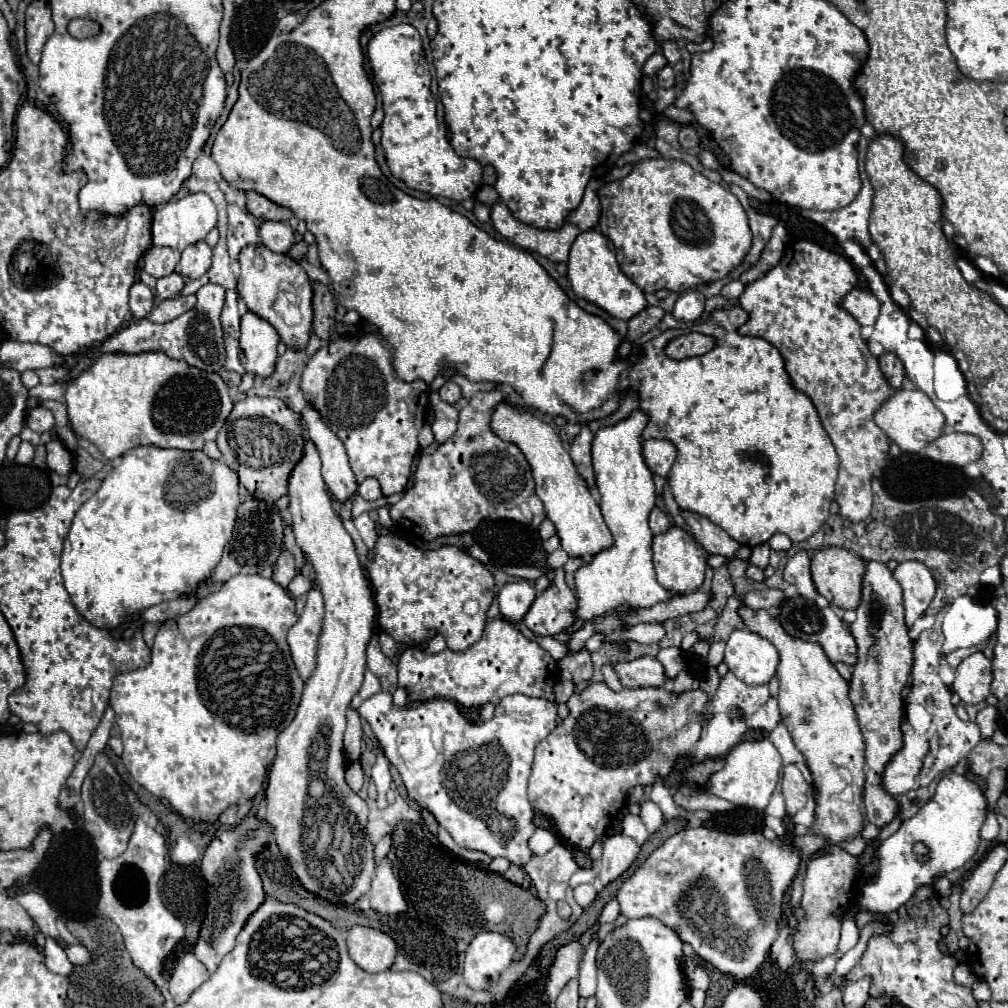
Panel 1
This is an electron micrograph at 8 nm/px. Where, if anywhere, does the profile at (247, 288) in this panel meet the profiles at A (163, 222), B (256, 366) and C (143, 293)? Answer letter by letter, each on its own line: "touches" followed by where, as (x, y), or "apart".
A: apart
B: touches (266, 321)
C: apart

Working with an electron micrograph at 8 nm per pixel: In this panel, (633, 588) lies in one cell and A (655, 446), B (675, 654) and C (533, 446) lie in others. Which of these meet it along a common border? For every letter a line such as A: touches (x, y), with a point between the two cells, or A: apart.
A: touches (644, 458)
B: apart
C: touches (609, 531)

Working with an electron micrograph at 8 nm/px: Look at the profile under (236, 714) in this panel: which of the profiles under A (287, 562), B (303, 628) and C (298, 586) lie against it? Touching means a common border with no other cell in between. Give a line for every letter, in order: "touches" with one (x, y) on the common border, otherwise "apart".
A: touches (278, 583)
B: touches (289, 648)
C: touches (291, 594)

